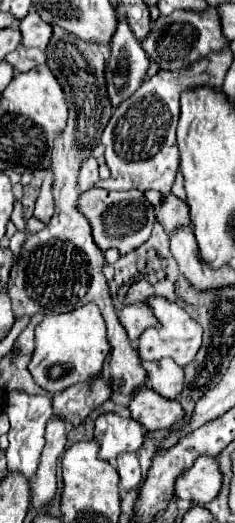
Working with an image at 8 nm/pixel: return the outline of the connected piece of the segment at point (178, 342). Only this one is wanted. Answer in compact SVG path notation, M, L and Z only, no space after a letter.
M154 295L152 299L146 301L148 307L152 309L154 317L158 319L160 323L160 329L156 327L148 327L142 335L140 335L140 343L138 343L138 353L140 353L140 359L144 361L160 361L164 357L170 357L174 359L180 367L186 367L198 353L200 349L200 343L202 343L202 327L192 321L192 317L184 311L182 305L178 305L176 301L170 301L166 297L158 297Z

